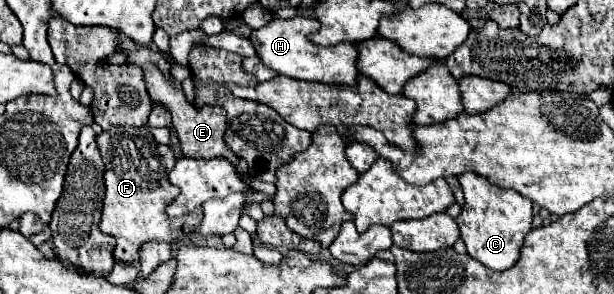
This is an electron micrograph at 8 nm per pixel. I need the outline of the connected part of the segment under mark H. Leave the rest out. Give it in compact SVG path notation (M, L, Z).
M295 16L291 20L271 20L259 30L253 30L249 40L253 42L257 56L265 66L271 70L285 74L289 78L305 80L305 82L323 82L323 84L337 84L337 86L353 86L357 80L357 66L355 66L355 46L341 44L341 46L317 46L307 40L311 32L319 30L319 22L305 16Z

